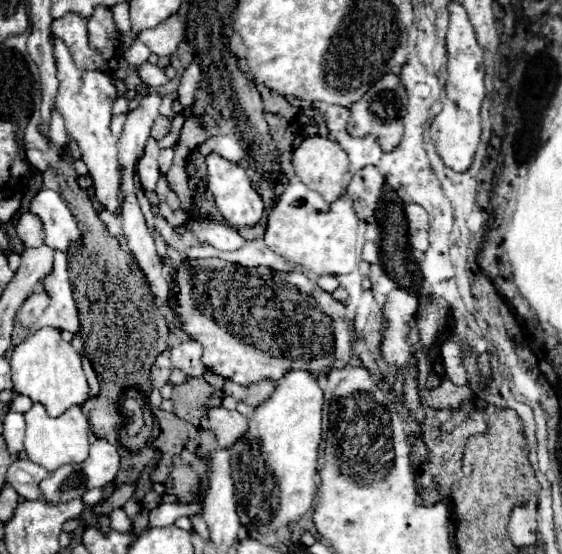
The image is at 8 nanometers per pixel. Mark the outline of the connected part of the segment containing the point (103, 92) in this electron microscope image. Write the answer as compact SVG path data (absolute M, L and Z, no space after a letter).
M52 36L54 46L54 60L56 60L56 74L58 74L58 96L56 96L56 108L60 110L66 130L70 138L74 138L80 146L82 160L88 166L88 172L94 180L94 192L96 198L104 204L106 210L118 212L120 200L118 200L118 184L122 180L120 176L120 162L118 162L118 146L116 138L110 134L110 110L112 102L116 98L116 88L112 86L112 80L106 72L98 70L82 70L74 64L66 44Z

